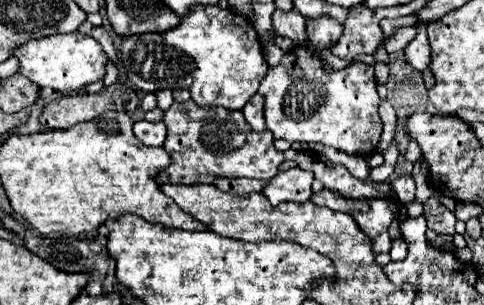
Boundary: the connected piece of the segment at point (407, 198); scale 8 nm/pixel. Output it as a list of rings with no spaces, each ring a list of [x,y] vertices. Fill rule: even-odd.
[[[396,177],[396,179],[392,181],[392,189],[398,193],[398,197],[400,197],[400,201],[402,201],[404,205],[412,203],[414,191],[416,191],[416,185],[414,185],[414,179],[412,179],[412,177]]]

